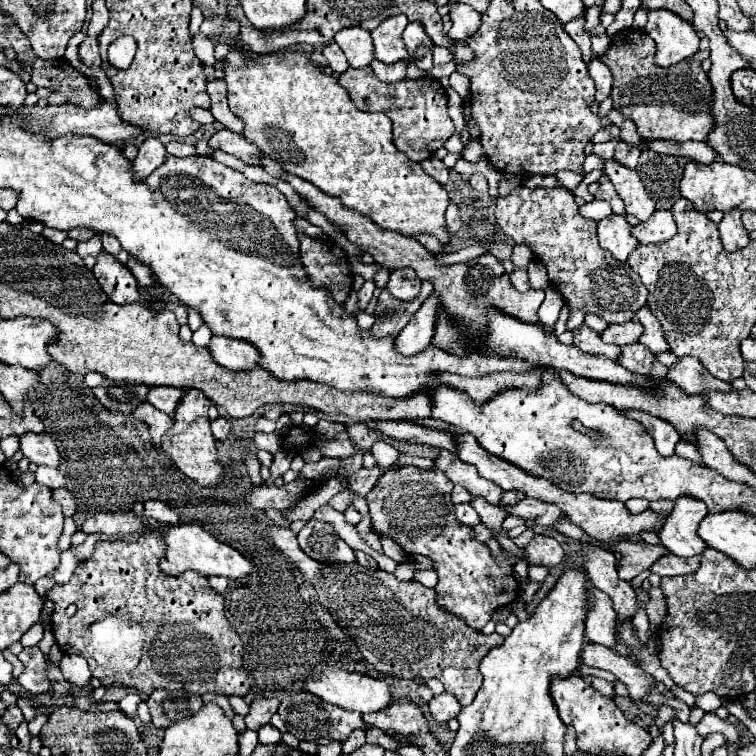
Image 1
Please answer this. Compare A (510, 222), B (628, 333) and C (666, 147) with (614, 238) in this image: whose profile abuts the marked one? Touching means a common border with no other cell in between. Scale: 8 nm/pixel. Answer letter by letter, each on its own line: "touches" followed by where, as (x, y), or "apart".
A: touches (604, 248)
B: apart
C: apart

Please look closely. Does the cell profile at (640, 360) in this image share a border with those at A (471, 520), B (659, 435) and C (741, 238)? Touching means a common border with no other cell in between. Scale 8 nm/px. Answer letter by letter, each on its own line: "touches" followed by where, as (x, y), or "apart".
A: apart
B: apart
C: apart

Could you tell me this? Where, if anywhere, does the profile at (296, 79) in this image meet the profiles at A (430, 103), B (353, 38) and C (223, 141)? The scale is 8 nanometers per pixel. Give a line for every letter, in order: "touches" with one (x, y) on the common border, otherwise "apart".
A: touches (382, 113)
B: apart
C: touches (253, 143)

